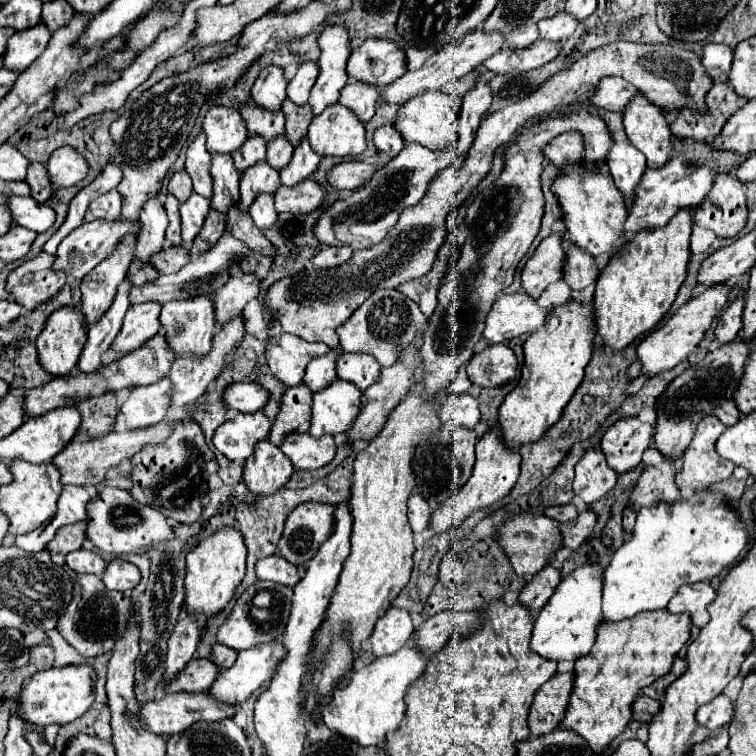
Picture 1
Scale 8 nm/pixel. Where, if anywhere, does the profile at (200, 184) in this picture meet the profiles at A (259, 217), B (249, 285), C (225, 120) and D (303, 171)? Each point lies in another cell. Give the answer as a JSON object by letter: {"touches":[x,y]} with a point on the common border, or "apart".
{"A":"apart","B":"apart","C":{"touches":[205,142]},"D":"apart"}

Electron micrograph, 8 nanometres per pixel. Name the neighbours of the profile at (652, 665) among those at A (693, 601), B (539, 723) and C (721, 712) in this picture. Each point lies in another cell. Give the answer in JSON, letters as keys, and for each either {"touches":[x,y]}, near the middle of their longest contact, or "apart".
{"A":{"touches":[680,613]},"B":{"touches":[569,700]},"C":"apart"}

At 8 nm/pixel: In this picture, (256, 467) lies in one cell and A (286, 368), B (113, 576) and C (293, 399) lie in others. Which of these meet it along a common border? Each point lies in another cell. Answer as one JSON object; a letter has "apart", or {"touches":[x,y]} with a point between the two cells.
{"A":"apart","B":"apart","C":{"touches":[272,443]}}

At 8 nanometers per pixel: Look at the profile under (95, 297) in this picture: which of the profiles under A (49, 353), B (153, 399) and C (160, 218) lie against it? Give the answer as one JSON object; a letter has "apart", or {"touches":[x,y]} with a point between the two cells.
{"A":{"touches":[83,315]},"B":"apart","C":{"touches":[135,247]}}

